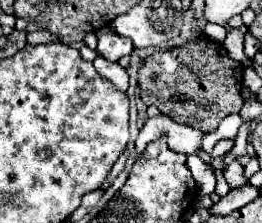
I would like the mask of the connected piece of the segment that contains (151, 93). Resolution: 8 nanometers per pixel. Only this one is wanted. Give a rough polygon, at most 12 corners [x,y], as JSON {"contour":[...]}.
{"contour":[[206,35],[142,63],[146,105],[214,131],[244,105],[242,63]]}

